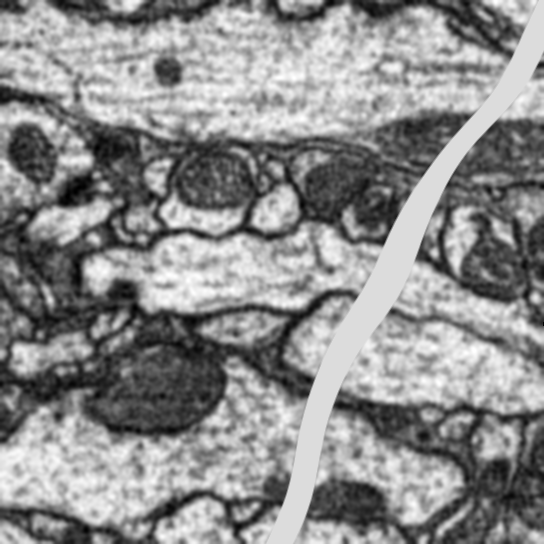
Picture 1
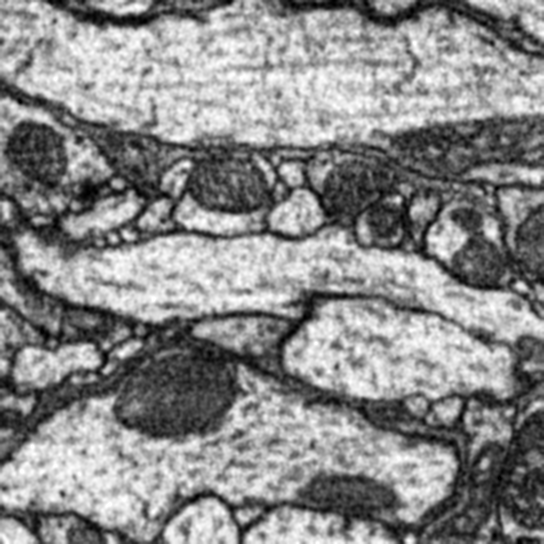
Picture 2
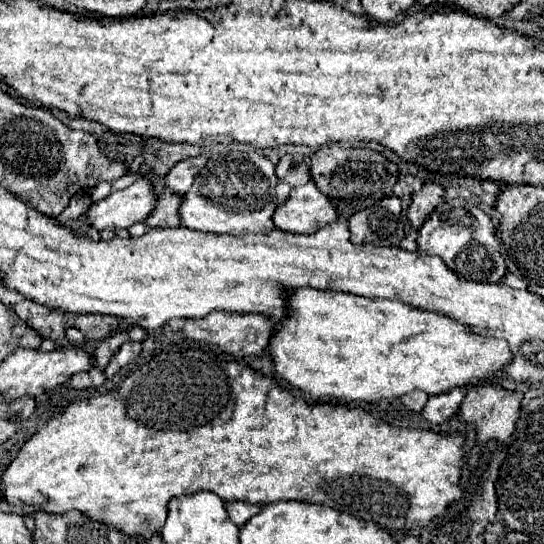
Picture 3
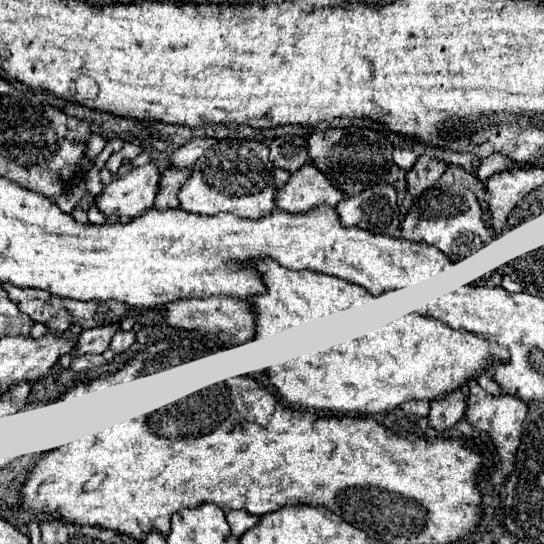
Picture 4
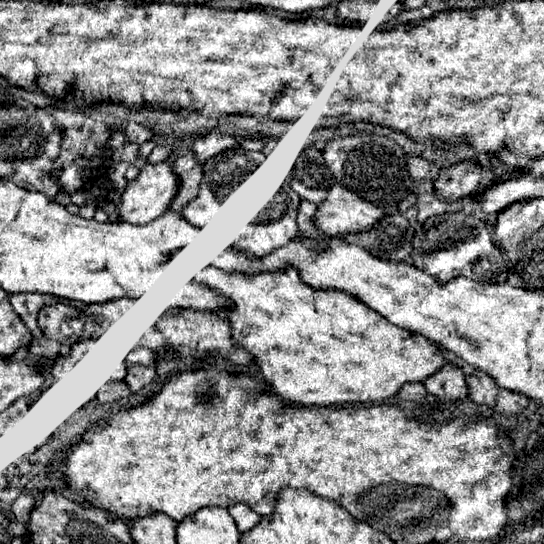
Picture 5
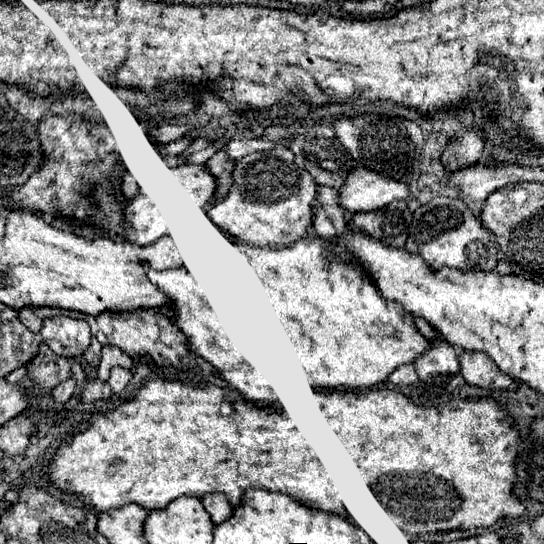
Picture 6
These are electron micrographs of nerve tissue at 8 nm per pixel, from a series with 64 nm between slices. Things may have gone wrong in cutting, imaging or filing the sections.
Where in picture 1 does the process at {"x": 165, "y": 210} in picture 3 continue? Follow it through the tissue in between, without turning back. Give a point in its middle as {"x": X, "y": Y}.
{"x": 140, "y": 218}

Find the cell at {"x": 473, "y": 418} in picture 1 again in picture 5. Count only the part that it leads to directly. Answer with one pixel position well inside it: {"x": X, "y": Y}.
{"x": 451, "y": 384}

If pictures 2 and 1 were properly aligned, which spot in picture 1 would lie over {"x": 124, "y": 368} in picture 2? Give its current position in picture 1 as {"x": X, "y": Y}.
{"x": 113, "y": 363}

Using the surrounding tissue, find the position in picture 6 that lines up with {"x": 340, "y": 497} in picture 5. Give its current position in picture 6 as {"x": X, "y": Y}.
{"x": 321, "y": 498}

